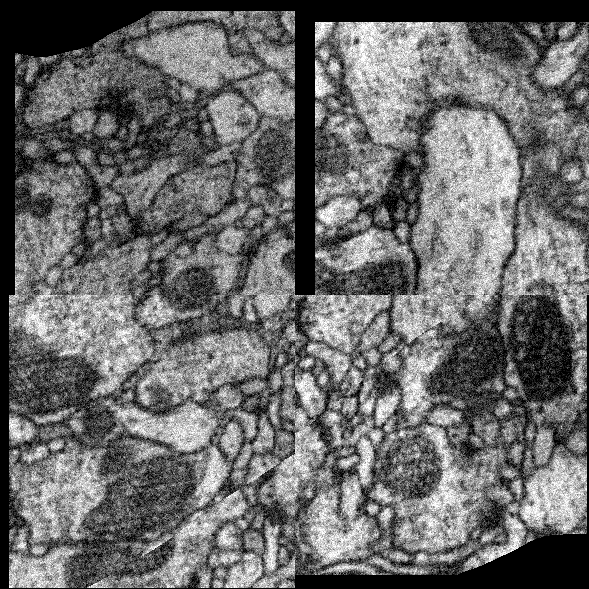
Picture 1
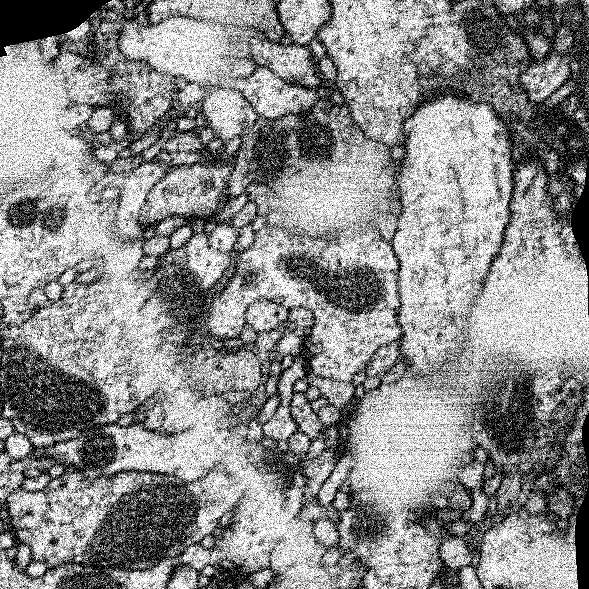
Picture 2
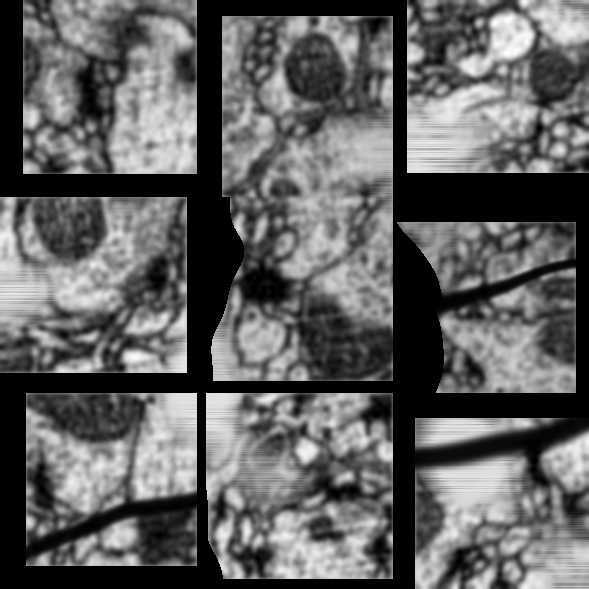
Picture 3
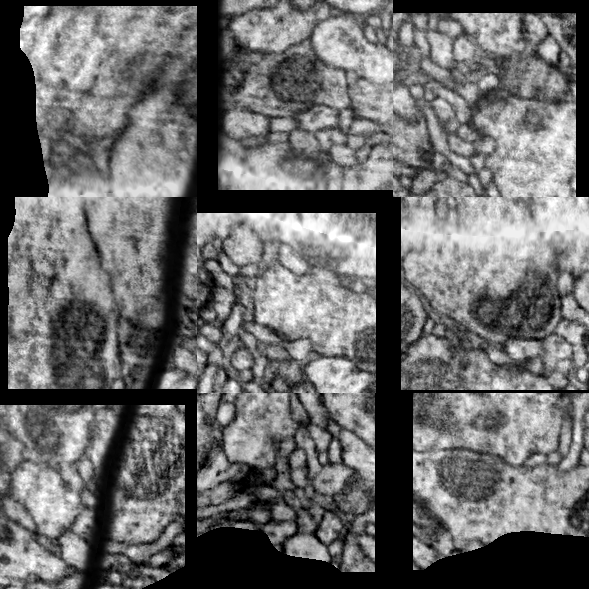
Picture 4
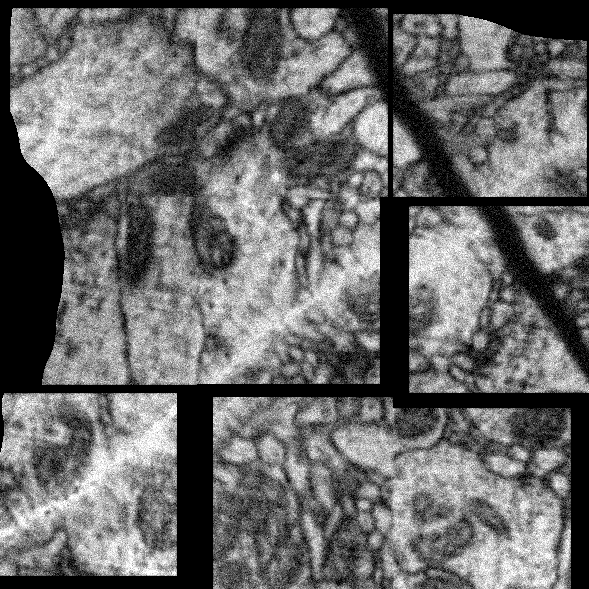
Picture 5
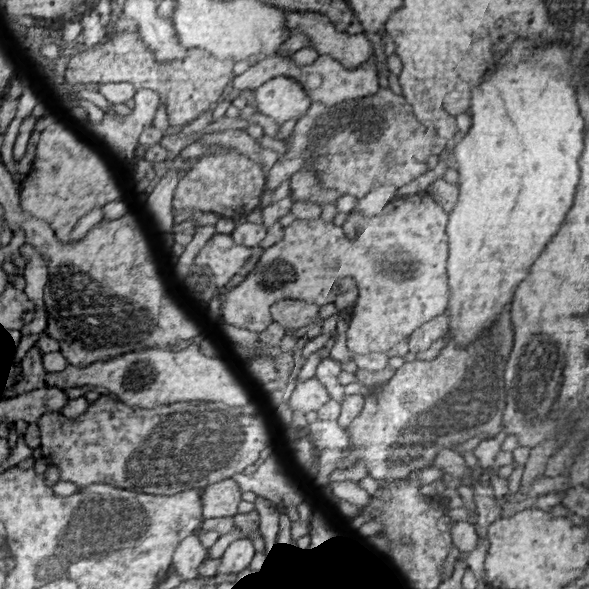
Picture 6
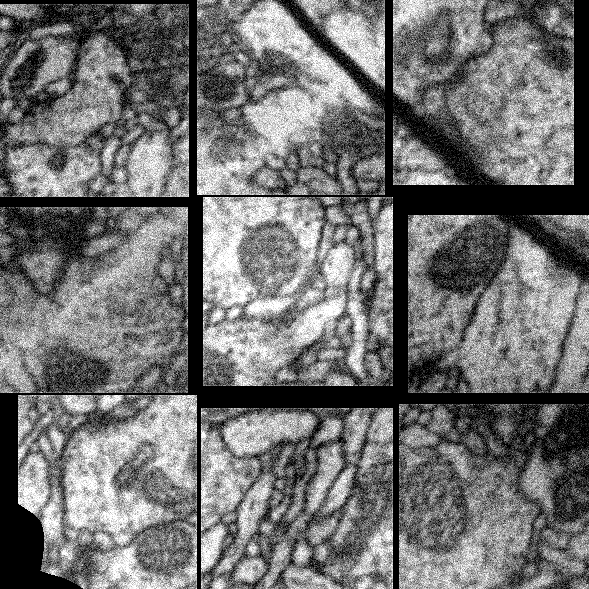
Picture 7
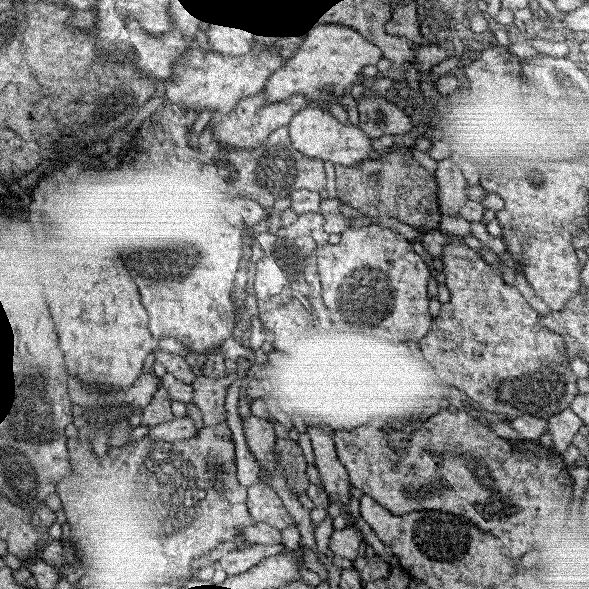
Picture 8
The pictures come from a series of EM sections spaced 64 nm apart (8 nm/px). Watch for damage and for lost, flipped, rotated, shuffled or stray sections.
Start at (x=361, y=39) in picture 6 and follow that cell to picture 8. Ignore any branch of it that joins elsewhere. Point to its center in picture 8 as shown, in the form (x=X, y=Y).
(x=203, y=81)

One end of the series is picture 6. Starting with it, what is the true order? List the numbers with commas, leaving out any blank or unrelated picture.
6, 2, 1, 3, 4, 8, 7, 5

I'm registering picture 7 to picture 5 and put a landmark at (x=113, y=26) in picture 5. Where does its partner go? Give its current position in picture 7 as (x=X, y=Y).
(x=550, y=46)

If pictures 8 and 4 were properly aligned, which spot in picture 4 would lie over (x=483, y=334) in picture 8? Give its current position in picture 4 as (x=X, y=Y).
(x=471, y=251)

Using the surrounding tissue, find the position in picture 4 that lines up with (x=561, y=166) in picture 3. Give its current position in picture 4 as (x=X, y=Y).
(x=326, y=153)

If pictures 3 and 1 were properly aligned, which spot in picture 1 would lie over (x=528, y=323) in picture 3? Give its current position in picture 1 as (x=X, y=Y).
(x=63, y=558)

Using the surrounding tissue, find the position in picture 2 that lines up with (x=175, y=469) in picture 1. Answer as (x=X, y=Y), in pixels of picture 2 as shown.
(x=175, y=500)

